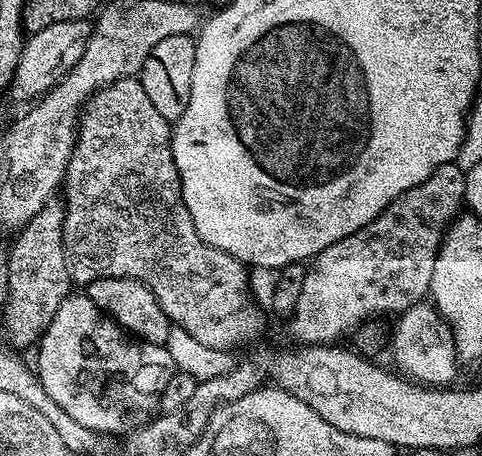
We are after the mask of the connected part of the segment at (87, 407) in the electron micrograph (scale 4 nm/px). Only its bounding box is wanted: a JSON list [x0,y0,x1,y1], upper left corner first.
[34,292,177,435]

